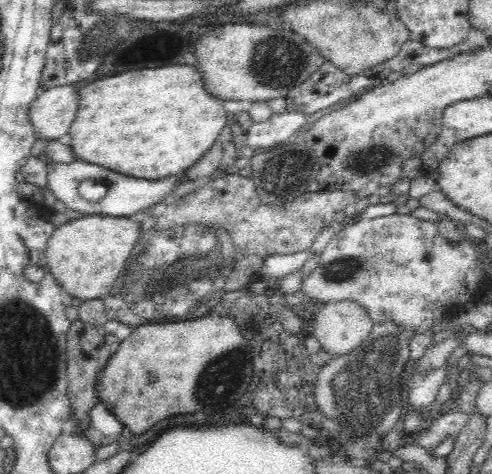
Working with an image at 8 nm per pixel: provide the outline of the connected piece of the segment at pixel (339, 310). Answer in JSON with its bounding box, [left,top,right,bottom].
[309,301,373,359]

